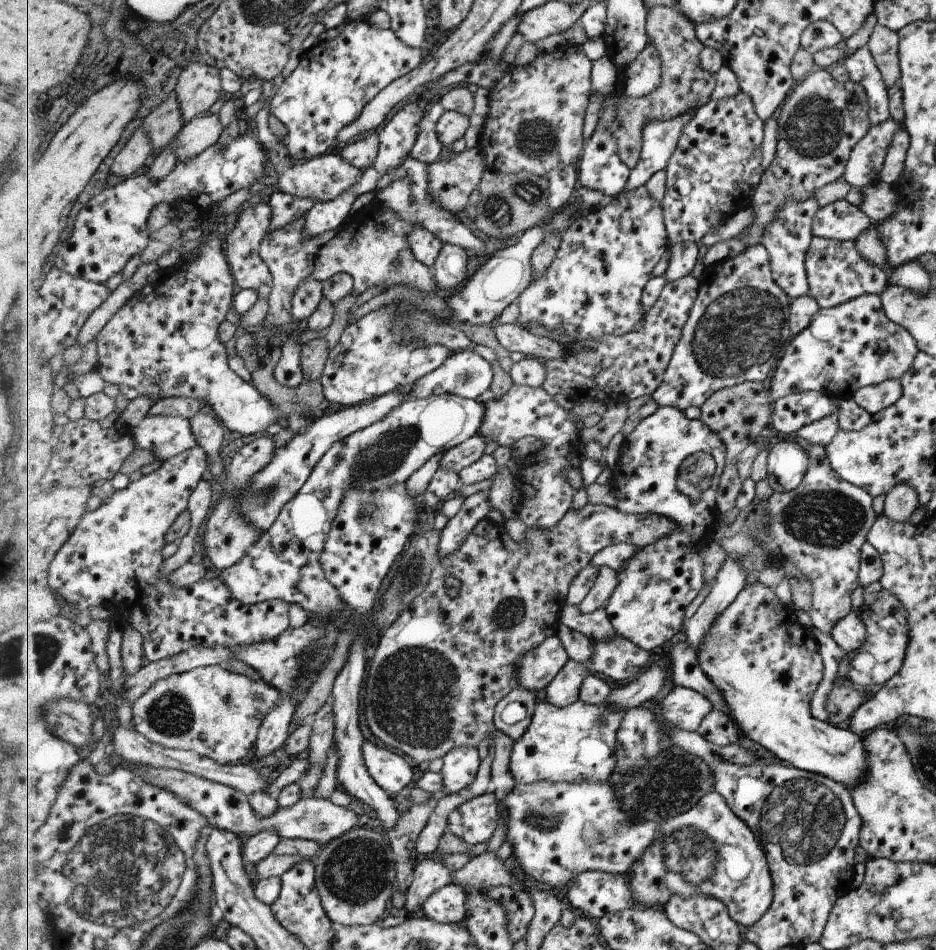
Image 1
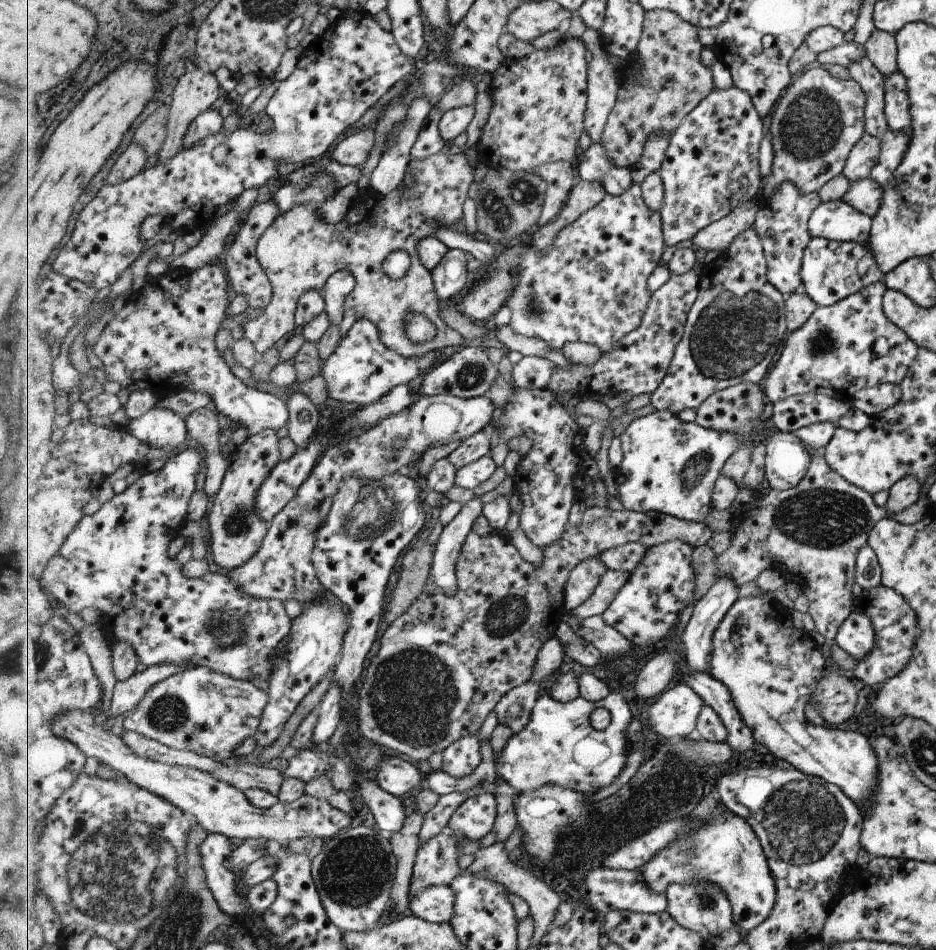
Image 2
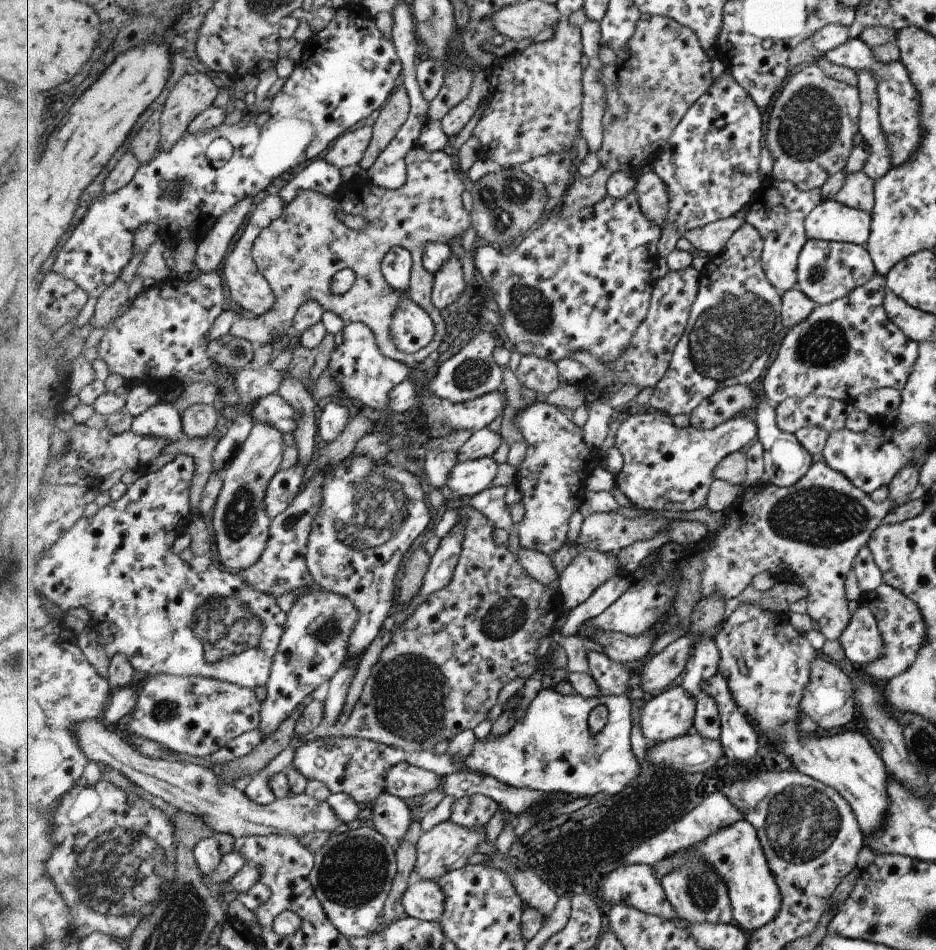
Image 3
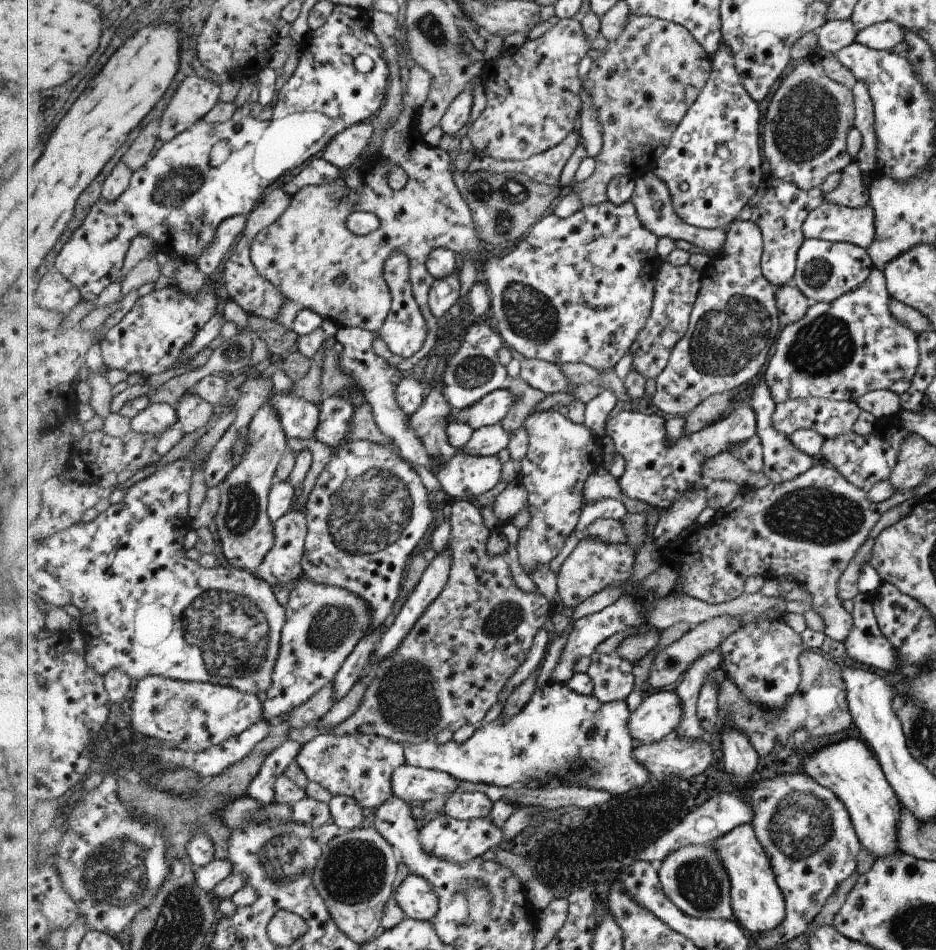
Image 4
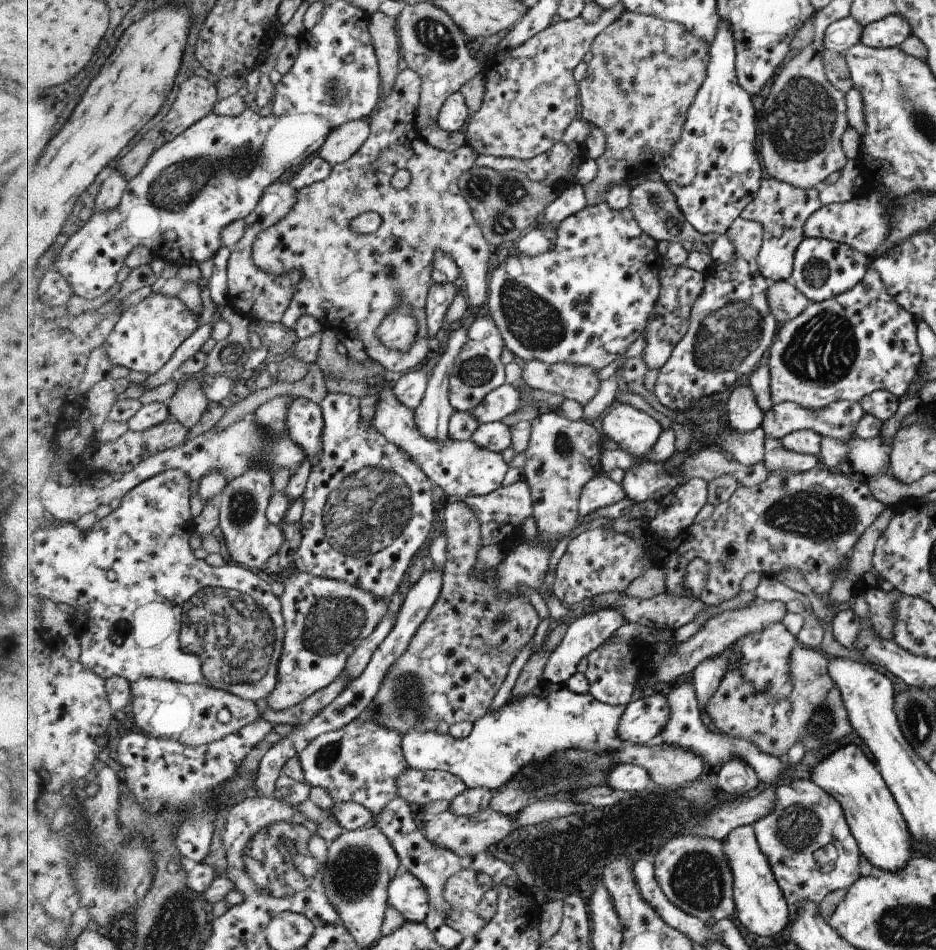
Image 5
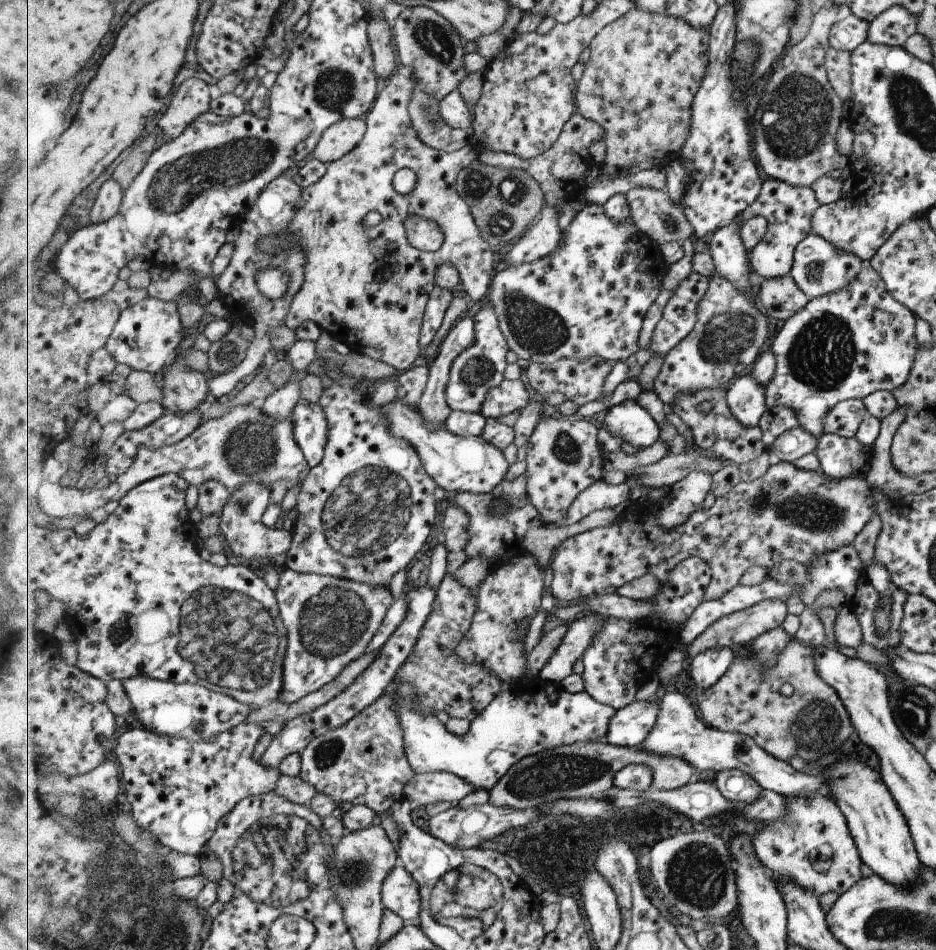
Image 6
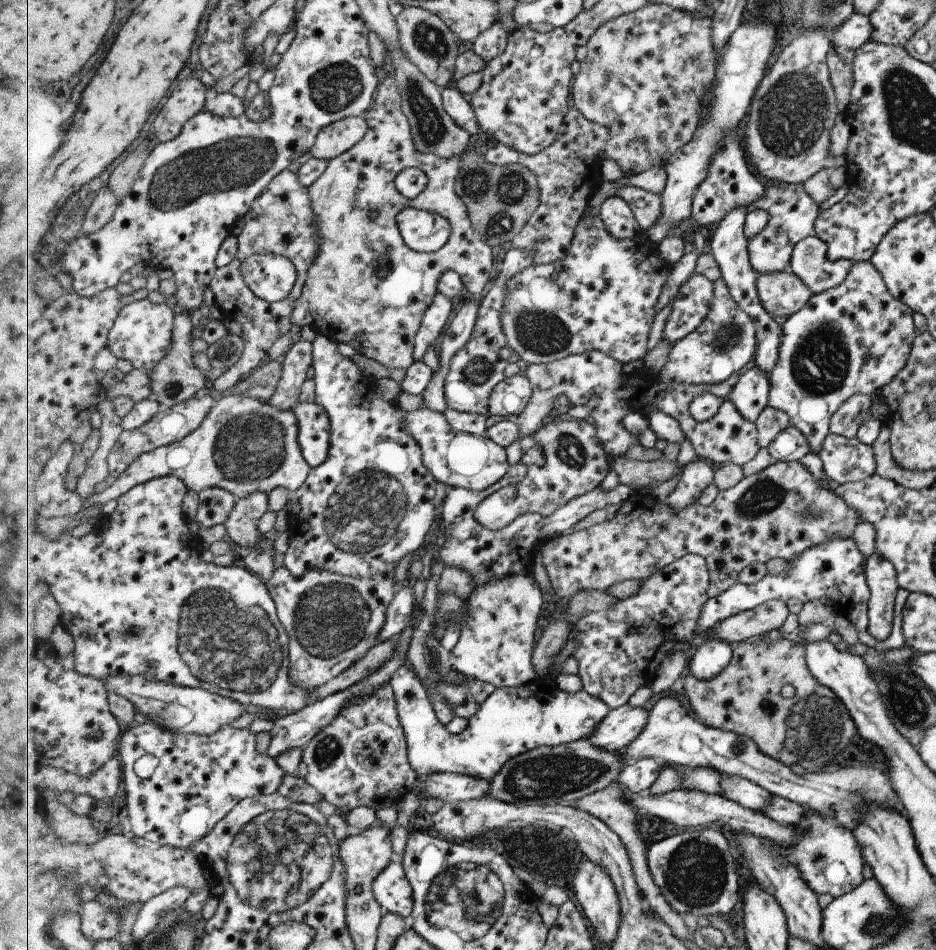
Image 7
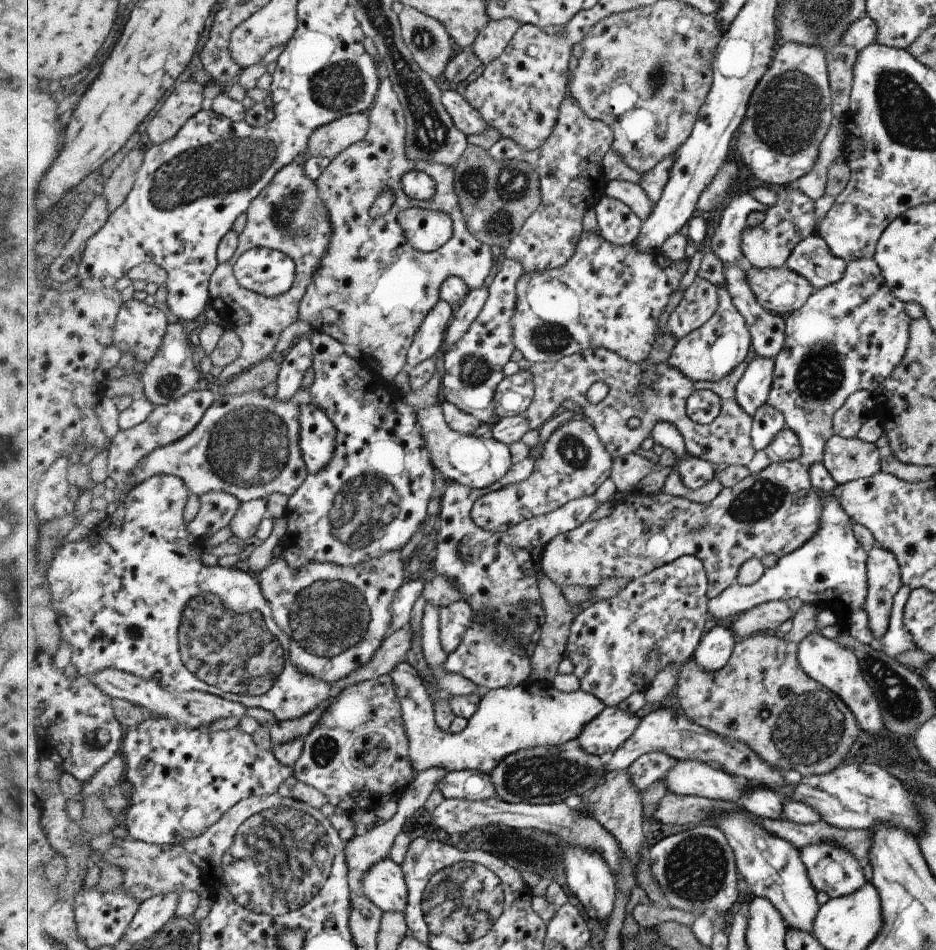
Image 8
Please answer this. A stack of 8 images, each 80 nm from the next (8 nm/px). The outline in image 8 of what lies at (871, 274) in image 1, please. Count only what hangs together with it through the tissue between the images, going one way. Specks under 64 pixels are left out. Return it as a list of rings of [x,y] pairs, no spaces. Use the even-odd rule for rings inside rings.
[[[814,234],[803,238],[791,250],[785,268],[804,277],[813,290],[820,290],[844,276],[847,262],[835,257],[825,242]]]

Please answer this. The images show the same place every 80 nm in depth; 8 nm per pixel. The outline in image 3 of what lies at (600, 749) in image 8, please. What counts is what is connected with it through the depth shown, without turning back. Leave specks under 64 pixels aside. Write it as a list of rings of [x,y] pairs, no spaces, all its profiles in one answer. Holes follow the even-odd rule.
[[[683,685],[646,698],[642,705],[639,725],[646,740],[664,743],[694,731],[698,700]]]

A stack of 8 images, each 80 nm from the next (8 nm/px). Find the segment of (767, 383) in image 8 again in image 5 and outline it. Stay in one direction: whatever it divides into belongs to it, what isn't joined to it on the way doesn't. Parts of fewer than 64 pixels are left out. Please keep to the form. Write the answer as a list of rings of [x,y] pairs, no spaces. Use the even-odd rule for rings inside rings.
[[[749,383],[735,386],[727,407],[728,424],[733,431],[741,434],[755,432],[762,426],[765,413]]]

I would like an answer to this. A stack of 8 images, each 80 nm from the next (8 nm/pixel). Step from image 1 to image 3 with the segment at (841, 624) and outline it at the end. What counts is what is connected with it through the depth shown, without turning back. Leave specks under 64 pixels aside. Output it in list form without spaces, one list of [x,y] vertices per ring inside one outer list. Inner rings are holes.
[[[862,603],[850,614],[848,626],[837,640],[849,664],[859,668],[875,660],[882,651],[882,642],[873,613]]]

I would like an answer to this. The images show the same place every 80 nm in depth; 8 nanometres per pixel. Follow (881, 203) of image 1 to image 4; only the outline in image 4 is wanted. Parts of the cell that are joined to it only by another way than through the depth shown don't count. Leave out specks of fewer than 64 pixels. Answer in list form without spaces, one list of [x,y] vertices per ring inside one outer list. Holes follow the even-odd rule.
[[[851,162],[841,170],[841,178],[836,178],[829,192],[823,193],[825,201],[844,207],[865,207],[868,204],[868,180],[863,177],[856,162]]]

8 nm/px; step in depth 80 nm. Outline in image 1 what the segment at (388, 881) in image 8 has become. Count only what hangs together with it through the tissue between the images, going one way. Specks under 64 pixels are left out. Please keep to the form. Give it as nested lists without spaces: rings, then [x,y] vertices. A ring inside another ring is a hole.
[[[451,883],[440,888],[424,903],[421,915],[440,923],[465,924],[469,918],[468,892],[465,887]]]

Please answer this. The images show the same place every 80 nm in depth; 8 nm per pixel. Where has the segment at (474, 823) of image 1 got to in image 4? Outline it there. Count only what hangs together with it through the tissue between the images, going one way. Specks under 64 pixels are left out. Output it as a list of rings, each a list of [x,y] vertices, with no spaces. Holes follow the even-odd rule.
[[[481,791],[457,793],[450,796],[444,806],[447,815],[468,821],[473,819],[487,819],[494,807],[490,796]]]

